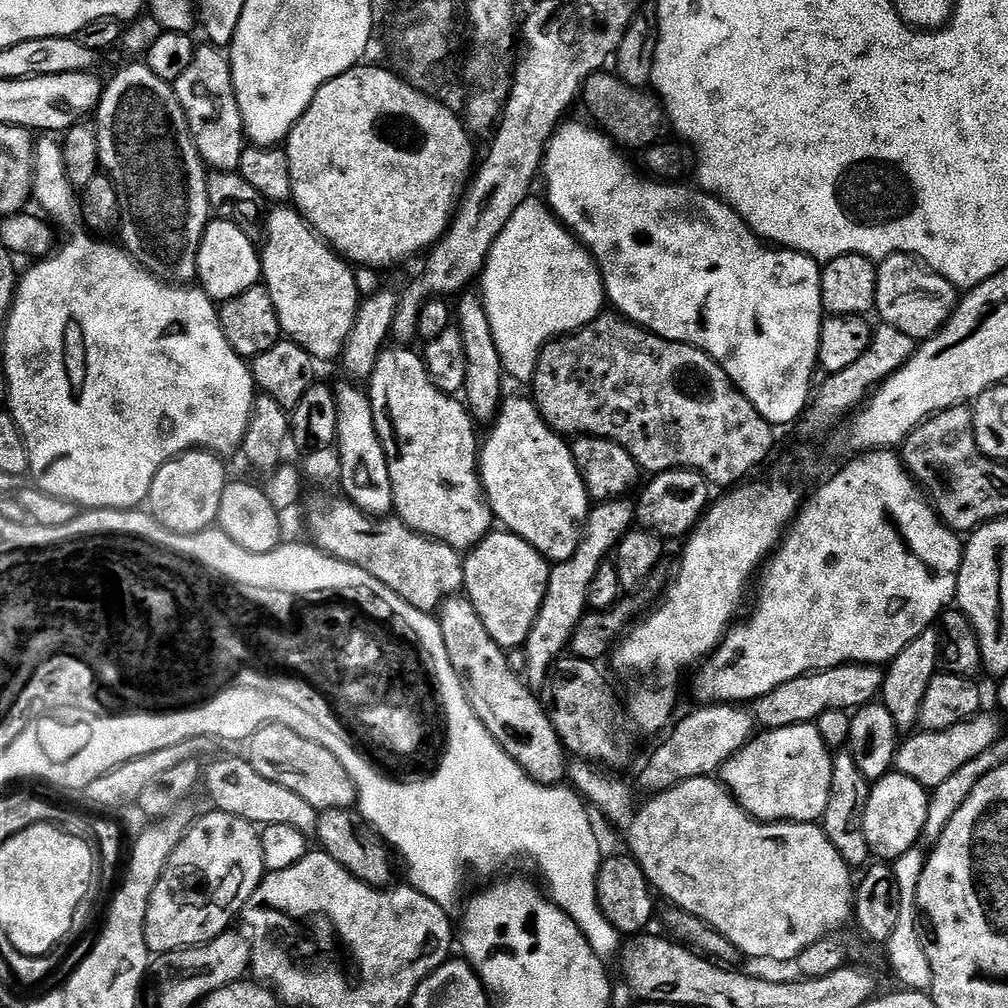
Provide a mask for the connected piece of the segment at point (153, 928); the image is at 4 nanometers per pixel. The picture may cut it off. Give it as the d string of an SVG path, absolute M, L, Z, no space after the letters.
M211 810L185 836L176 841L176 849L170 854L160 881L154 887L149 900L145 920L146 946L152 954L177 952L183 948L199 948L223 936L233 927L232 919L243 913L250 894L266 875L262 858L262 842L257 825L249 820L238 818L234 814L226 814L219 810Z

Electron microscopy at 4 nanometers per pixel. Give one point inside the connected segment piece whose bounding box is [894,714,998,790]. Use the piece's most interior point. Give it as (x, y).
(930, 758)

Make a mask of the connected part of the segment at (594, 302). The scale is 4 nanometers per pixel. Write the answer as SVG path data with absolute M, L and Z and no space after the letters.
M529 198L522 206L518 206L518 210L514 210L514 214L510 214L510 222L506 222L502 234L498 234L494 246L488 252L488 261L484 263L482 273L482 299L490 318L490 330L500 355L501 369L524 385L535 376L540 353L548 344L585 328L601 315L603 308L600 307L606 304L604 281L600 278L600 269L595 261L541 201L540 204L535 198Z

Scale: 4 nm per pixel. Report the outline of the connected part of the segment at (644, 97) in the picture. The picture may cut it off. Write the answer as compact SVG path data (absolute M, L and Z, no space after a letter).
M604 70L594 73L582 89L582 100L588 103L588 112L597 120L595 123L624 150L647 150L661 143L665 139L664 127L667 129L670 121L660 97L644 88L628 85L616 74L607 76L606 73Z

